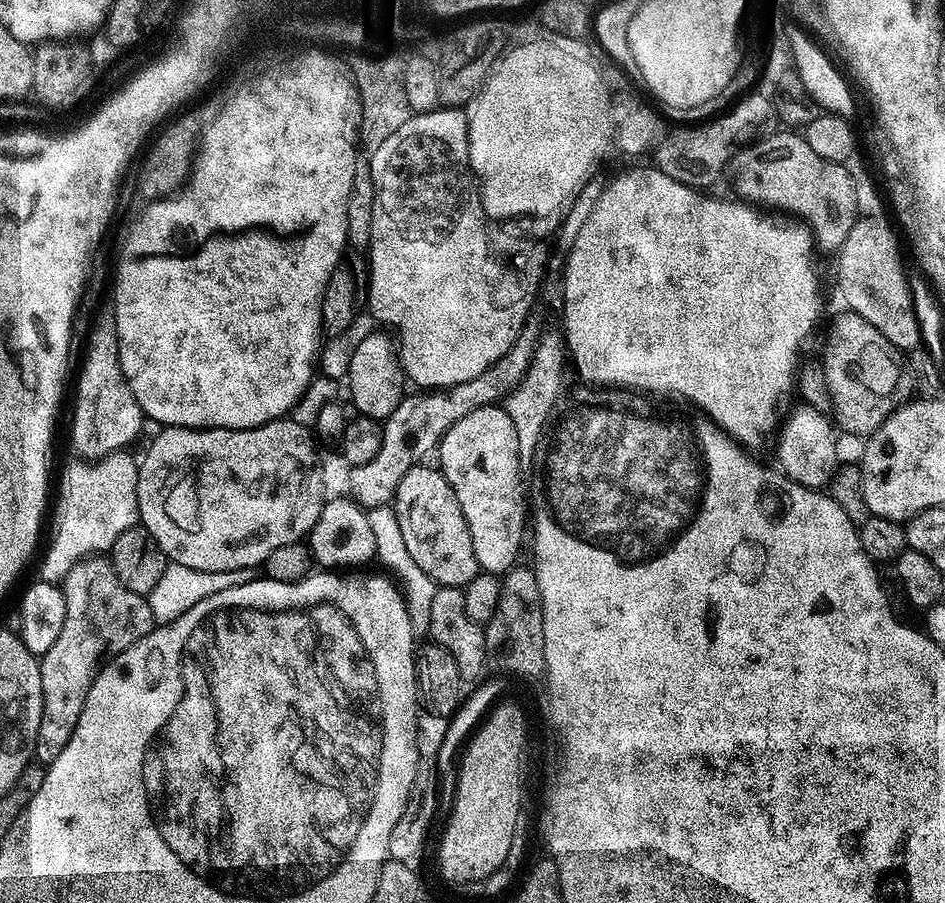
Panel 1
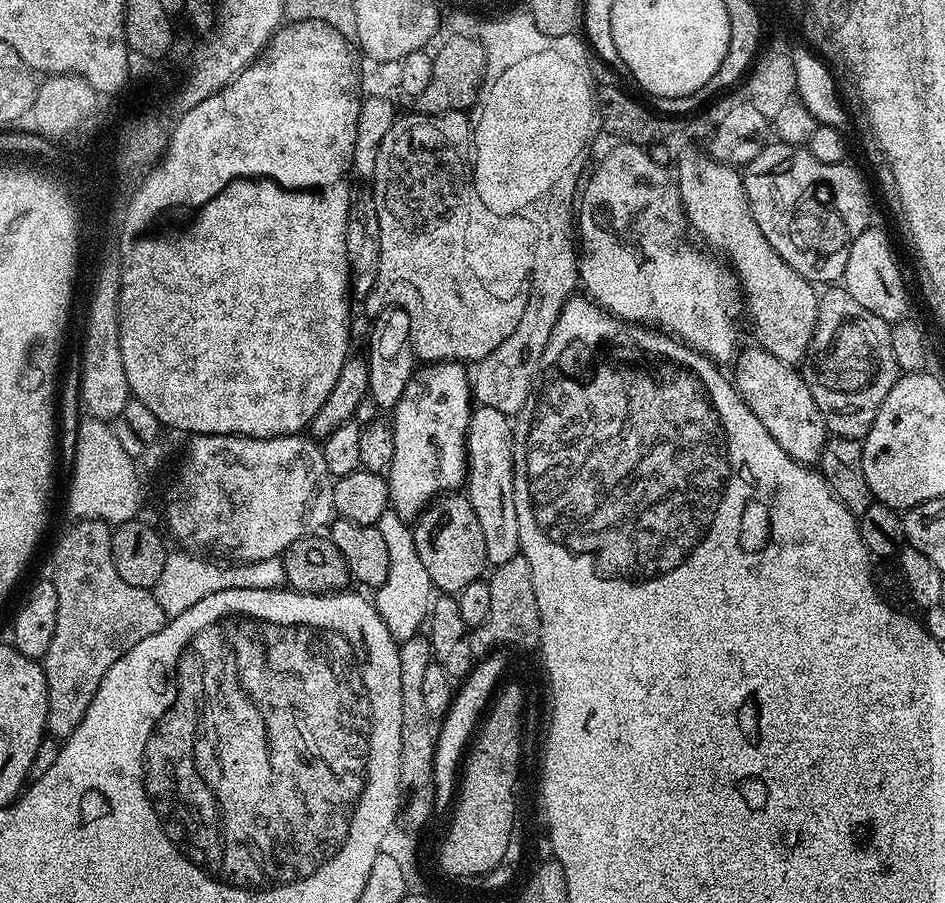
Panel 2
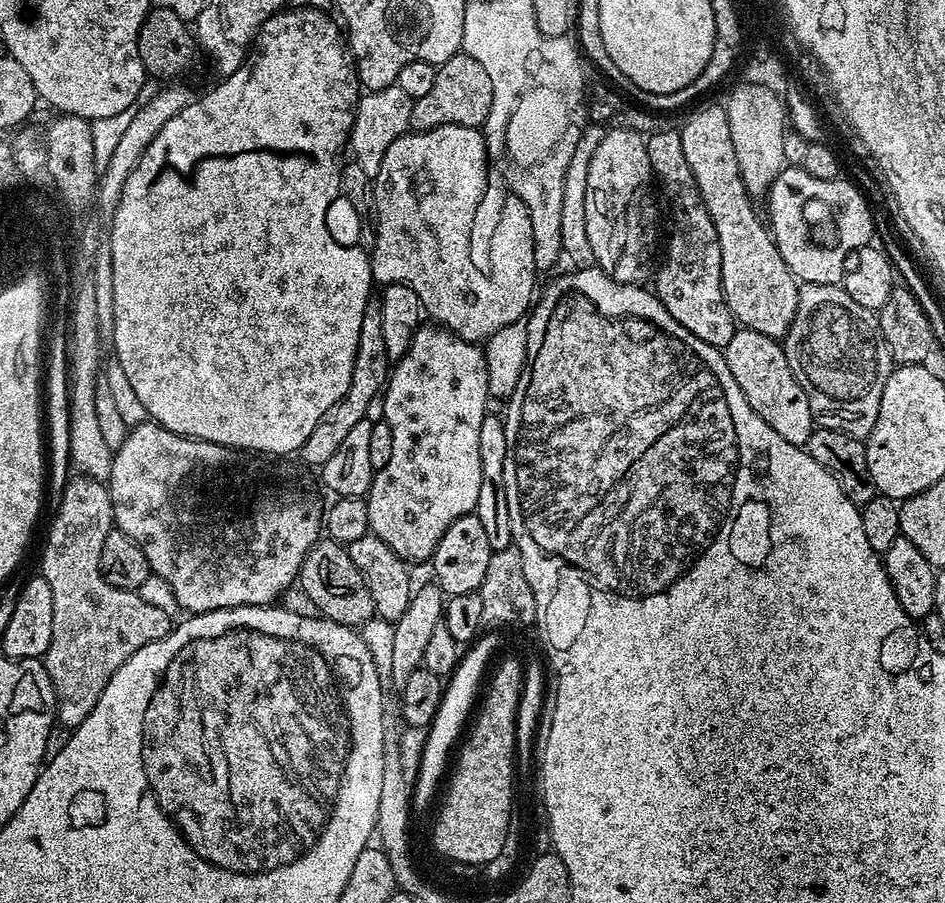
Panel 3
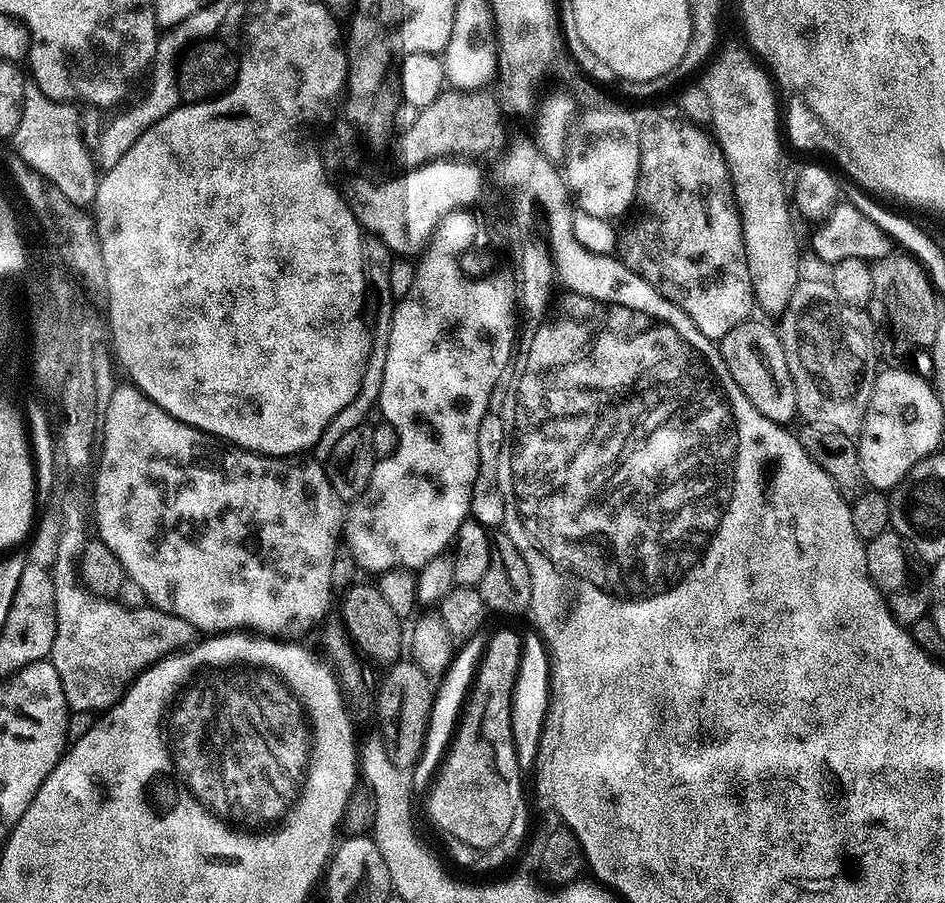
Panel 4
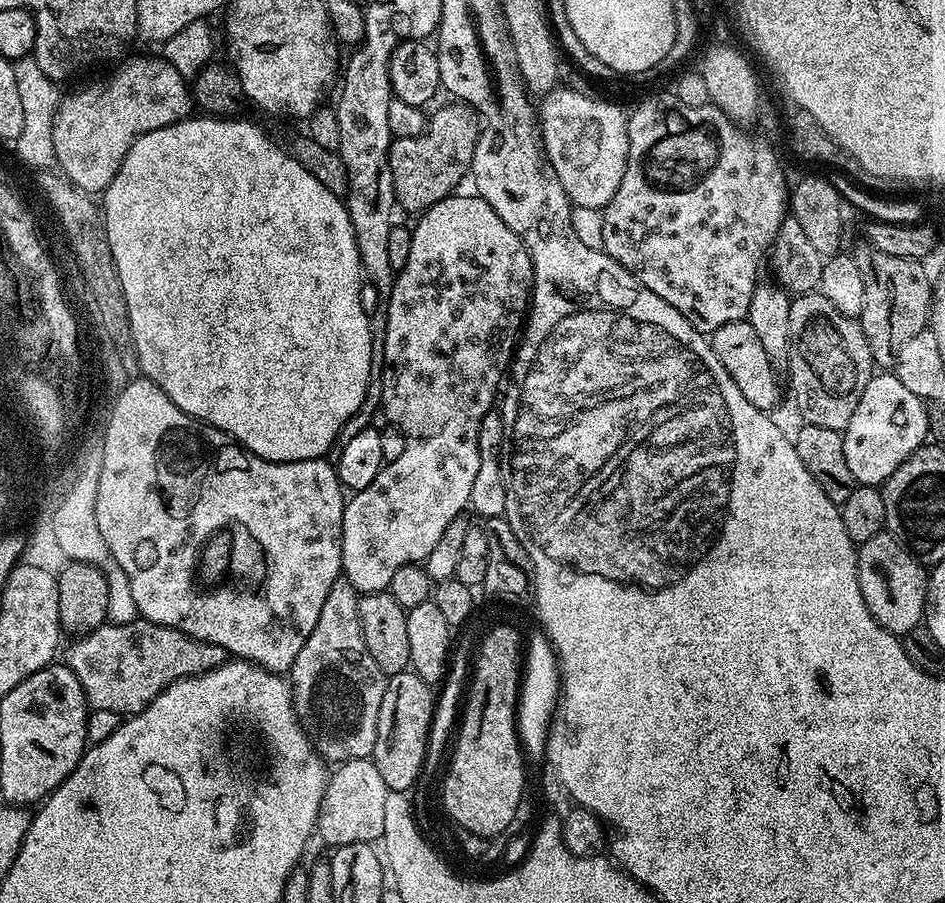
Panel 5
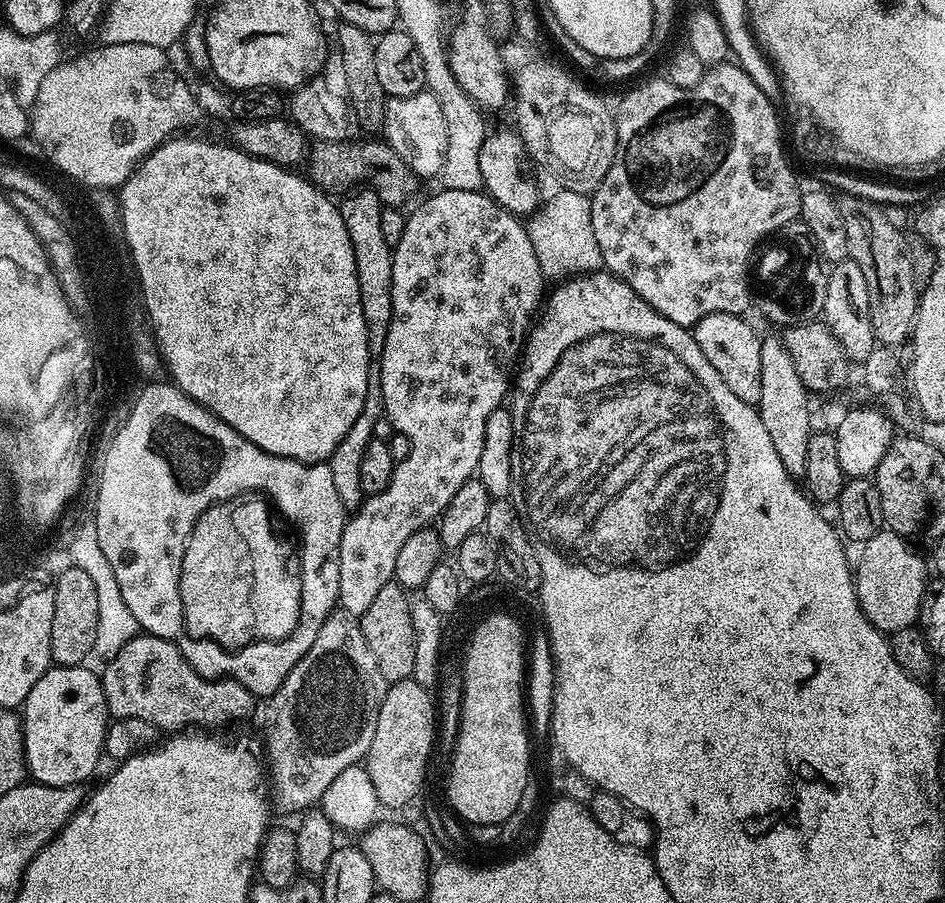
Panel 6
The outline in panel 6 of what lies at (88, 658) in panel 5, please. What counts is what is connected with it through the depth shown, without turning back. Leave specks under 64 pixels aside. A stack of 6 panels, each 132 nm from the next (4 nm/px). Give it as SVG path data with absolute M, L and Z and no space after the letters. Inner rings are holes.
M137 634L105 664L108 665L102 671L100 681L109 717L117 720L142 718L142 722L150 722L164 734L176 734L181 730L216 730L219 724L246 719L252 707L258 704L257 697L237 680L207 680L199 676L174 642L157 636Z

